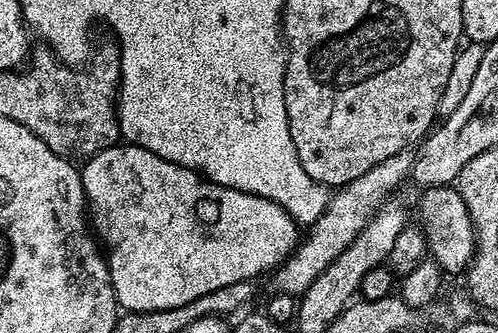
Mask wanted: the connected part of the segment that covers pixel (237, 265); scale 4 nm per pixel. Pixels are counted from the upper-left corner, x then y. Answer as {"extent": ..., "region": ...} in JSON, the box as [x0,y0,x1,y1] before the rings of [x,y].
{"extent":[80,143,299,313],"region":[[[132,143],[110,145],[107,149],[100,149],[94,157],[88,158],[84,165],[80,170],[80,174],[81,182],[85,188],[87,213],[91,218],[92,228],[95,230],[100,244],[107,250],[107,264],[111,275],[111,283],[117,296],[117,304],[122,310],[131,313],[146,313],[147,311],[183,307],[203,295],[214,293],[217,289],[227,287],[227,283],[239,283],[240,281],[257,279],[260,273],[265,273],[270,268],[269,273],[274,267],[280,266],[299,245],[299,238],[297,239],[299,226],[289,216],[288,211],[283,206],[277,205],[274,201],[268,201],[266,197],[260,197],[254,193],[244,193],[238,189],[217,185],[213,181],[208,181],[206,177],[201,176],[194,169],[171,163],[167,159],[147,151],[142,145],[134,145]]]}

